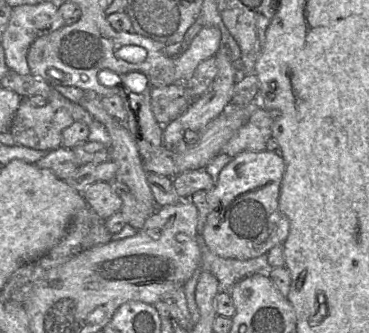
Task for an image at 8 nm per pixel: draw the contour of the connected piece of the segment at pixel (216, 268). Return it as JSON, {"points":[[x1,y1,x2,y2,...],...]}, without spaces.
{"points":[[205,242,201,244,201,268,202,271,211,272,218,281,218,293,229,293,232,287,242,278,252,274,268,274,271,268,268,265,267,255,262,255,249,260,237,260,222,258,212,253]]}

